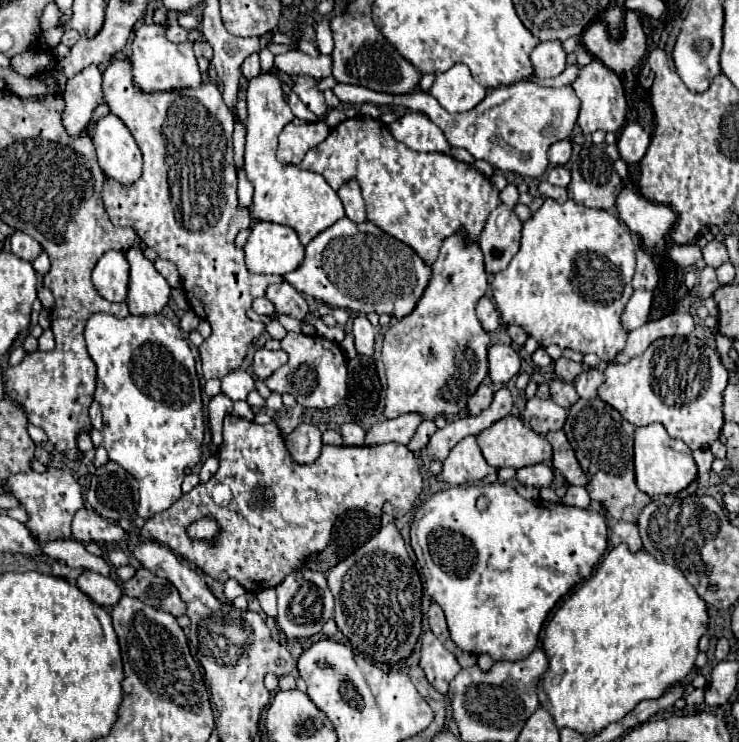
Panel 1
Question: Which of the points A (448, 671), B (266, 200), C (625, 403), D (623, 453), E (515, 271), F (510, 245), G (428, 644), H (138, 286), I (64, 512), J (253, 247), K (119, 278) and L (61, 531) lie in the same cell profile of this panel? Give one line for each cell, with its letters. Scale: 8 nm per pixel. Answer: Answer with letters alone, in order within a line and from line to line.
A G
B
C
D
E
F
H
I L
J
K

